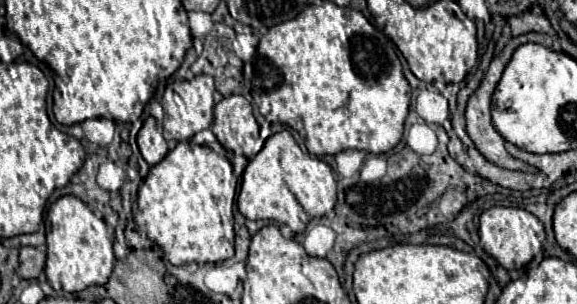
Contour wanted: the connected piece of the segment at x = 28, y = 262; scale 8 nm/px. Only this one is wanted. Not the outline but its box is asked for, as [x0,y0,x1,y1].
[18,247,46,281]

